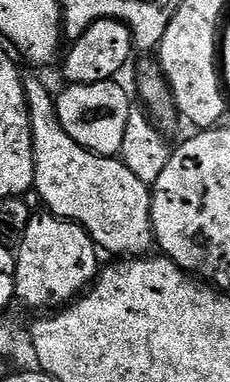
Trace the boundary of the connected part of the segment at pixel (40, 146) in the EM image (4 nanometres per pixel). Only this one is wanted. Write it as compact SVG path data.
M26 72L22 76L23 91L29 108L29 122L31 123L31 135L33 136L33 162L35 163L35 175L33 184L35 193L41 196L41 201L46 210L55 217L64 217L67 221L73 221L81 225L89 232L98 250L109 253L117 253L118 258L132 259L145 254L154 248L153 220L151 219L151 199L153 194L150 186L138 179L128 167L117 157L101 157L98 153L92 153L90 149L84 149L67 131L63 131L63 123L59 123L57 114L57 102L54 94L49 94L49 89L33 73Z

